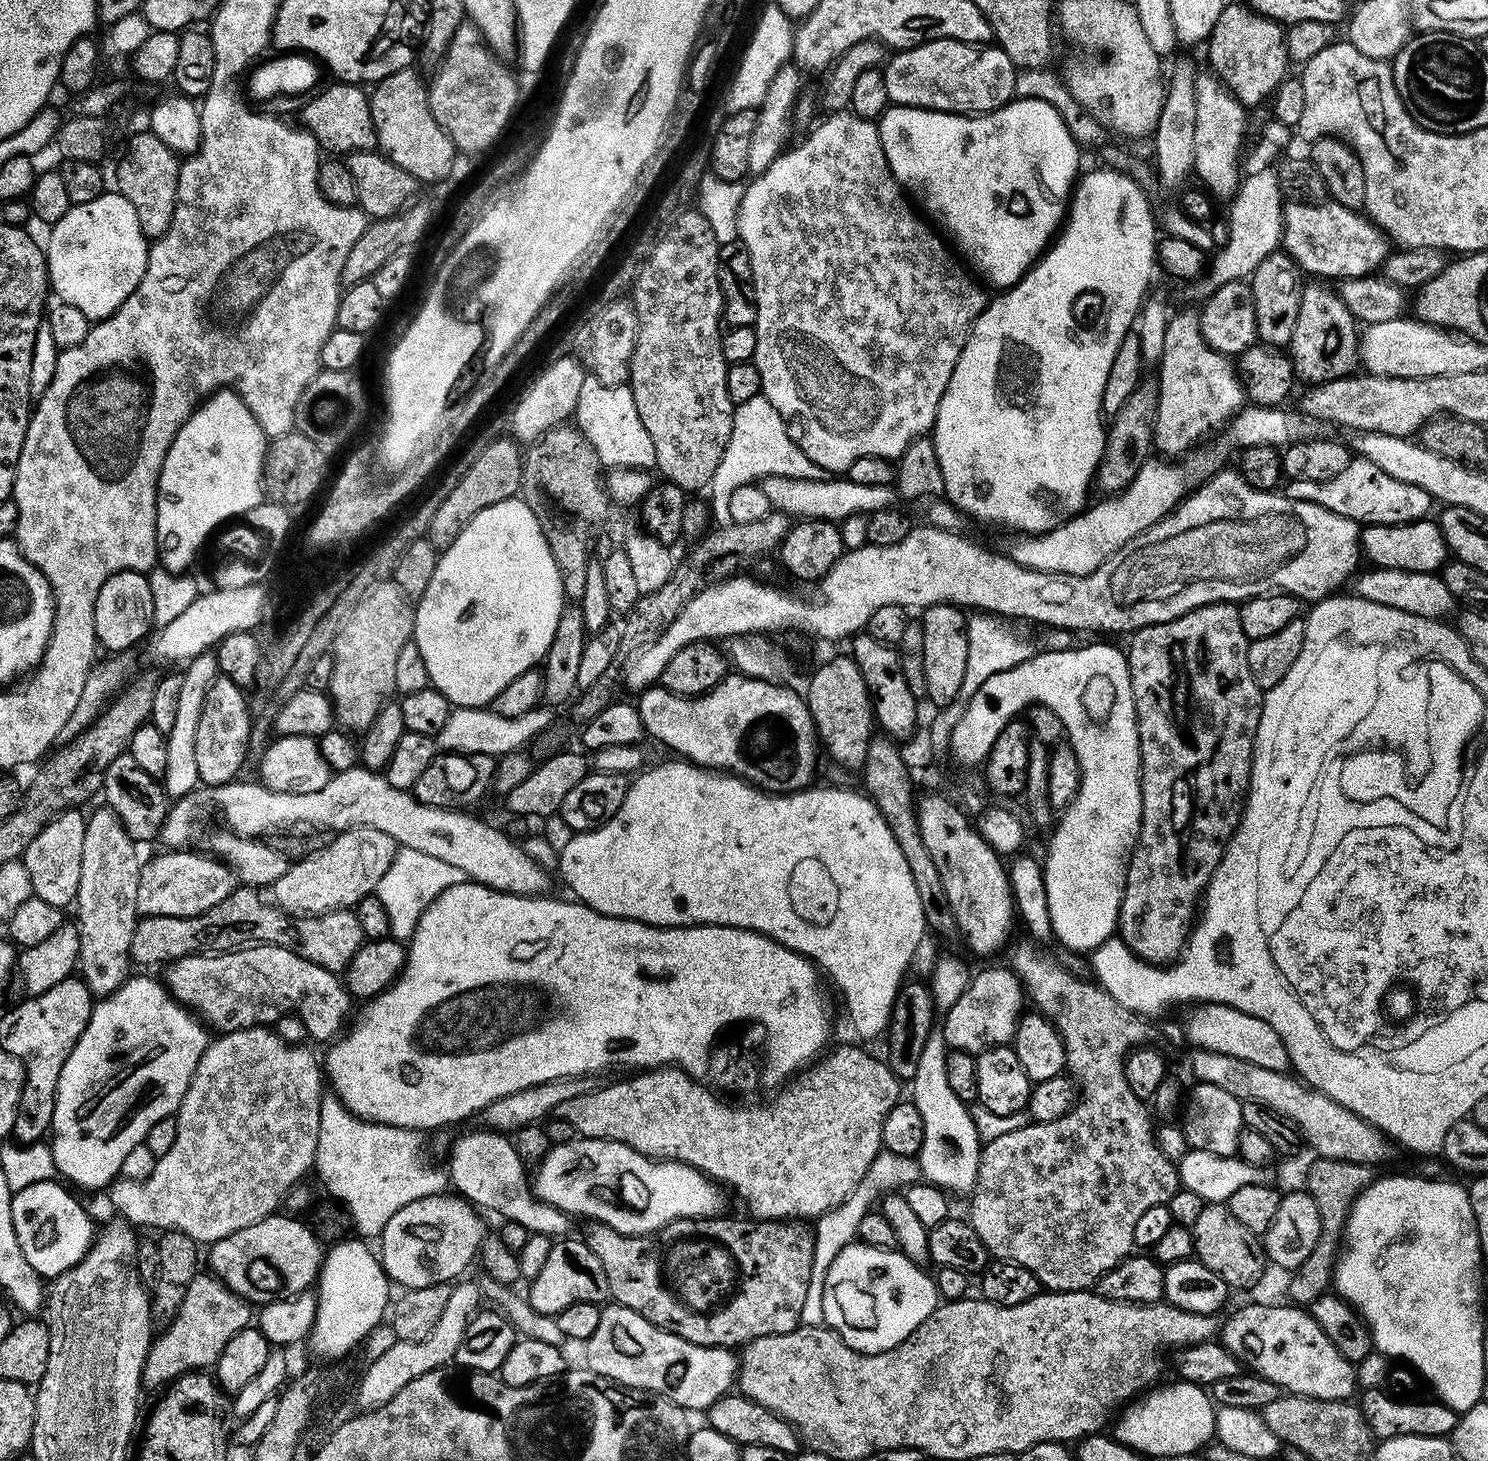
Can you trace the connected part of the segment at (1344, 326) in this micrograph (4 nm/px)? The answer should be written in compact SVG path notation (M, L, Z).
M1305 283L1290 345L1296 380L1309 380L1308 384L1312 386L1319 386L1325 380L1341 380L1343 376L1353 375L1358 368L1358 321L1350 314L1346 302L1342 302L1339 291L1324 284L1327 283Z

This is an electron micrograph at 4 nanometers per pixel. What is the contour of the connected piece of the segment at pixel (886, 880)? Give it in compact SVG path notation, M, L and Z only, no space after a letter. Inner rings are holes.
M683 758L671 759L665 764L656 764L653 768L645 767L629 783L622 806L618 806L618 810L601 828L575 833L566 848L558 852L558 872L564 875L569 890L573 892L571 895L579 903L588 905L604 916L640 920L643 924L653 924L655 928L687 928L693 924L705 923L704 904L726 903L728 896L724 891L727 888L737 888L740 892L748 892L752 888L752 931L777 940L791 952L799 952L821 969L828 968L837 990L844 995L844 1004L848 1007L848 1016L852 1019L857 1034L864 1040L872 1040L875 1036L883 1037L892 1021L892 1004L900 993L901 984L906 980L904 971L907 970L908 963L915 958L916 947L924 940L926 923L921 899L918 898L918 889L914 886L916 873L910 870L906 858L902 856L902 850L899 849L886 818L879 812L879 806L863 791L847 792L844 788L813 786L804 789L803 792L773 794L741 780L739 776L701 768L699 764L693 764Z

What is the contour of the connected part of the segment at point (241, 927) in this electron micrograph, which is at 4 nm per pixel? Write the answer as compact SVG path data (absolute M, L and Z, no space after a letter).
M252 886L233 887L232 893L218 902L218 906L197 916L144 916L137 919L131 953L133 961L137 965L164 966L196 952L226 952L237 947L238 941L251 941L252 924L260 924L268 916L268 908L256 892L259 891Z

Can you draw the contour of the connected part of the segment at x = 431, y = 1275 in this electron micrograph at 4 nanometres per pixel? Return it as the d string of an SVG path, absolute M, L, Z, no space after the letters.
M448 1195L418 1198L418 1202L410 1202L406 1206L402 1206L402 1210L398 1210L398 1214L394 1214L394 1218L390 1218L390 1222L386 1222L384 1231L378 1237L378 1243L380 1243L378 1257L385 1274L388 1275L393 1285L401 1284L401 1289L411 1290L435 1284L446 1284L455 1281L457 1279L455 1276L471 1260L473 1263L477 1259L480 1241L486 1235L486 1229L480 1225L480 1220L476 1217L477 1209L459 1195Z

